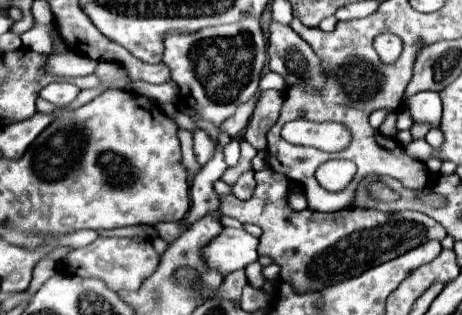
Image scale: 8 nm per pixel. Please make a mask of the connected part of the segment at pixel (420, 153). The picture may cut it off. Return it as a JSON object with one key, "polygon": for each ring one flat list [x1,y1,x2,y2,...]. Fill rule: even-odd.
{"polygon":[[412,141,412,143,404,145,404,153,408,157,414,157,418,161,424,161,426,159,426,153,432,155,432,149,430,149,430,145,426,141]]}

